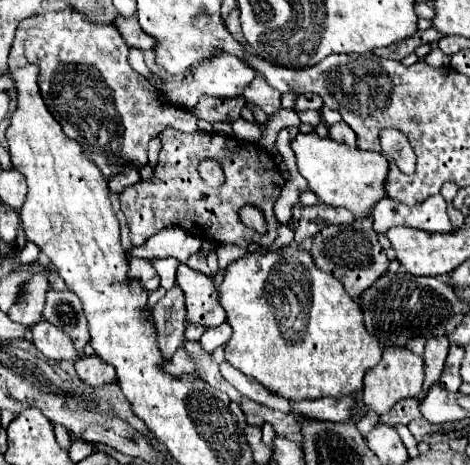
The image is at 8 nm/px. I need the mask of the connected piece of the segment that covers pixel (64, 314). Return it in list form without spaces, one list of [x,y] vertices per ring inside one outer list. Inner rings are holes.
[[[49,290],[47,292],[47,304],[43,308],[43,320],[51,322],[53,326],[61,328],[67,336],[73,338],[75,348],[83,352],[83,346],[91,340],[89,338],[89,328],[87,328],[87,318],[83,316],[83,308],[79,298],[65,290]]]

